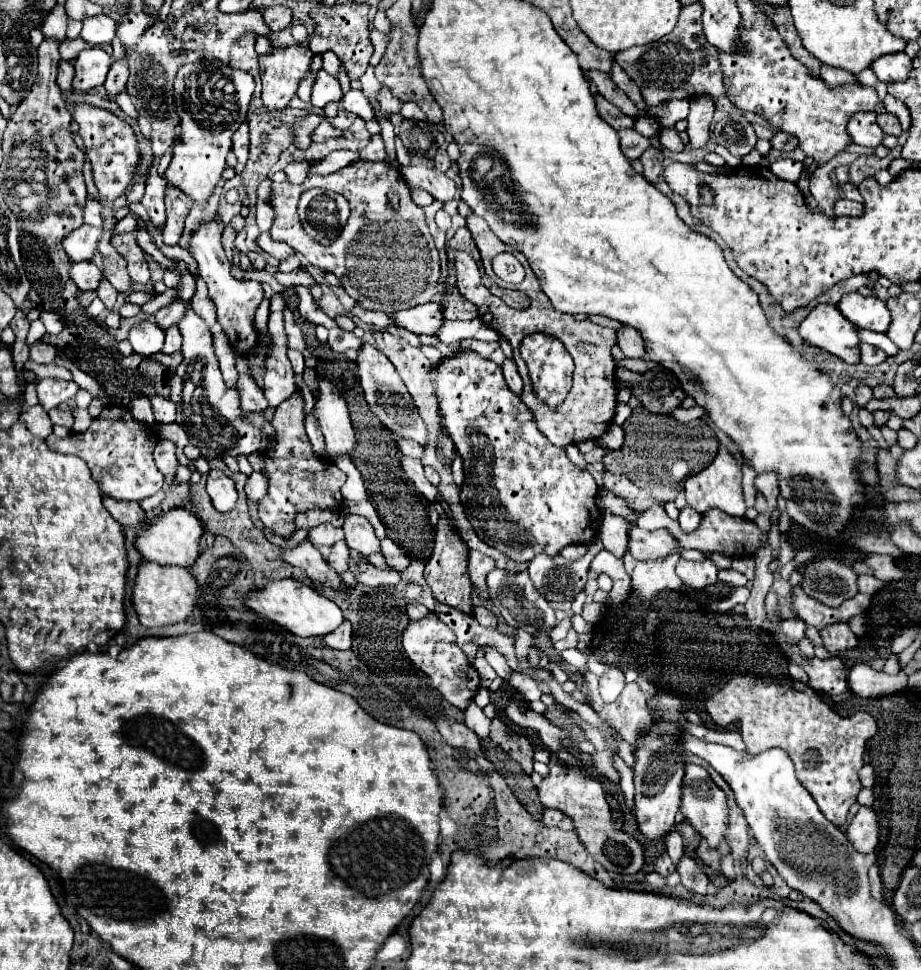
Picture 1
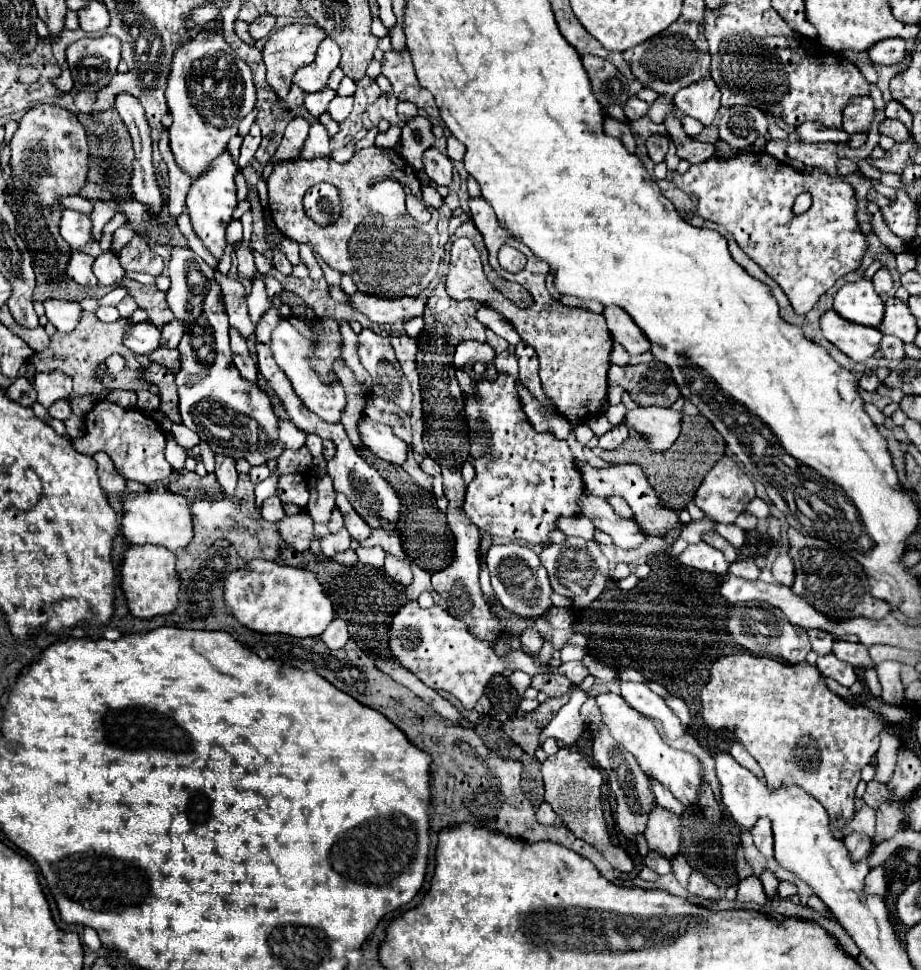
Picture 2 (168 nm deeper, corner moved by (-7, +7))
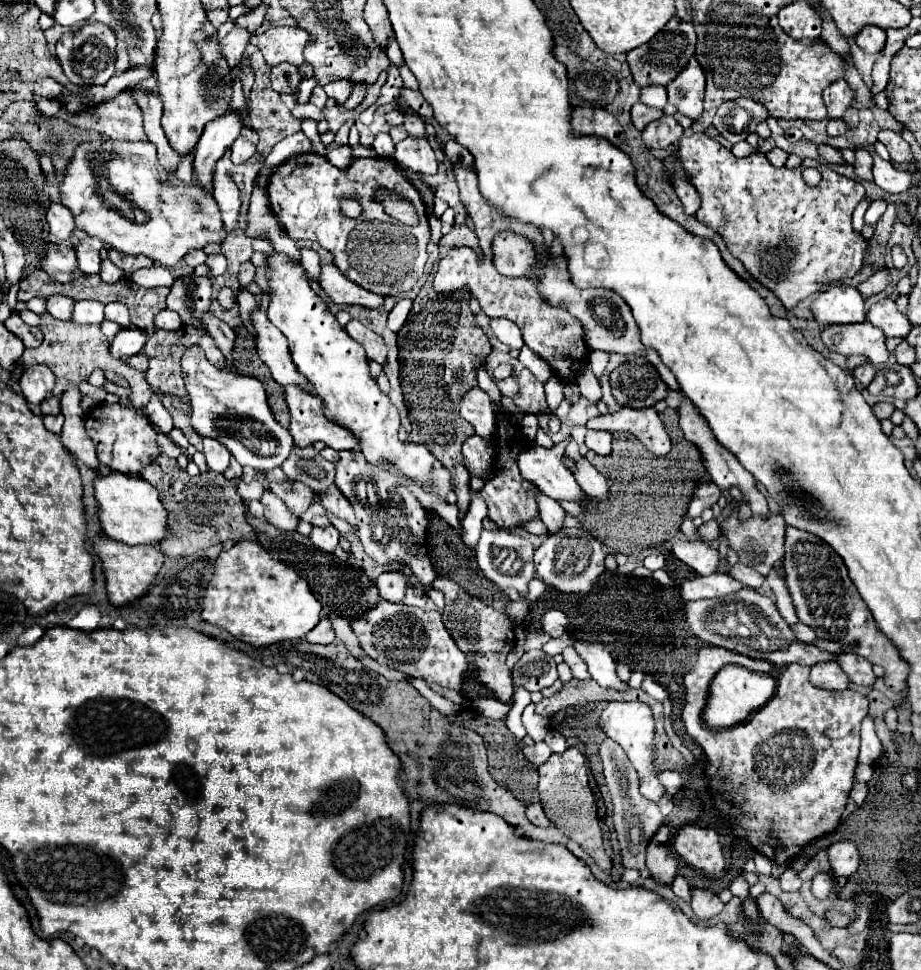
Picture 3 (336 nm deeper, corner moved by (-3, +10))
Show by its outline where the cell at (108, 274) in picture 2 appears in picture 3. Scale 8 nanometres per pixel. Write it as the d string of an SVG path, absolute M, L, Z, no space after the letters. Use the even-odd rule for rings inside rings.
M90 238L76 246L78 268L82 274L98 274L100 272L100 266L102 266L100 248L102 248L102 242L98 238Z

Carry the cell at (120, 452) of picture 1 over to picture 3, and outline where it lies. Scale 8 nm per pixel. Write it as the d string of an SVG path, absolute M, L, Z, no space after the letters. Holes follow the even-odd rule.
M98 404L86 414L86 432L94 440L96 450L98 450L98 460L106 466L110 466L114 472L130 474L130 476L140 476L140 472L154 464L160 446L156 442L158 432L154 426L148 422L146 416L142 416L134 406L124 406L124 404Z

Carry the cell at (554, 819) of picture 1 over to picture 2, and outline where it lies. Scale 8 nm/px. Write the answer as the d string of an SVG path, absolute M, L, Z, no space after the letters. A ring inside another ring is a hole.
M542 803L542 805L538 807L538 811L536 811L536 819L538 819L538 823L542 823L542 825L554 825L556 817L558 817L558 815L552 811L552 807L550 807L548 803Z

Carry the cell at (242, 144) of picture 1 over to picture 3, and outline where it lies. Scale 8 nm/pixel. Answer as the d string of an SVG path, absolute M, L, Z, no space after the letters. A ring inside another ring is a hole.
M242 128L240 136L234 140L234 144L230 146L232 152L232 162L234 164L242 164L246 162L254 152L256 152L256 144L258 144L258 134L252 128Z

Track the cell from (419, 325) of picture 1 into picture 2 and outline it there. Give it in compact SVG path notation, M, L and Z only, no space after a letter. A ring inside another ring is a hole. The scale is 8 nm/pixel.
M342 275L340 289L348 295L348 303L376 323L394 323L420 317L424 313L424 301L414 297L402 299L382 299L366 293L358 293L350 275Z

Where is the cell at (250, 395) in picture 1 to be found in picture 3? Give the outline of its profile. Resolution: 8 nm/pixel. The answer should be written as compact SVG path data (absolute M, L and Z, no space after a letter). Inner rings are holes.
M206 314L206 330L210 332L210 336L214 338L218 350L228 358L232 352L234 352L234 342L236 342L236 332L222 320L218 320L216 316L212 314Z

